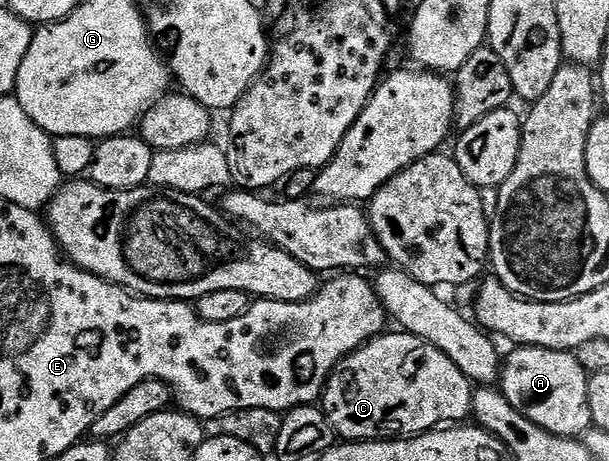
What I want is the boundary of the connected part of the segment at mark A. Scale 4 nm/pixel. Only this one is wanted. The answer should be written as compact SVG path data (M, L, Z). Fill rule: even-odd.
M518 346L500 364L500 390L524 418L553 436L582 438L591 430L588 410L588 373L574 352Z

